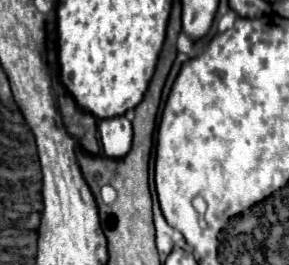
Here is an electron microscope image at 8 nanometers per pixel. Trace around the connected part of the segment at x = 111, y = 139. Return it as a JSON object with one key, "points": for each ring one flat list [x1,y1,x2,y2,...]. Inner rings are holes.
{"points":[[120,115,100,121,100,137,108,157,124,157,132,143,132,123]]}

